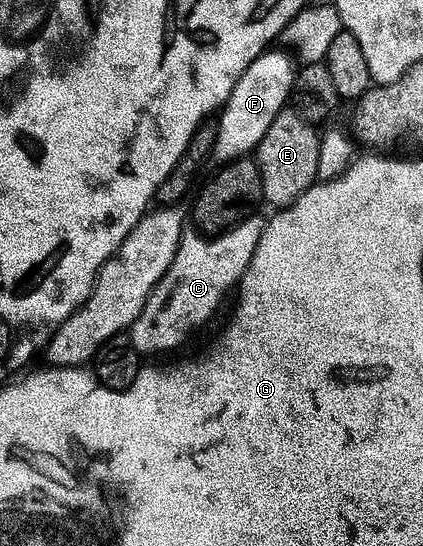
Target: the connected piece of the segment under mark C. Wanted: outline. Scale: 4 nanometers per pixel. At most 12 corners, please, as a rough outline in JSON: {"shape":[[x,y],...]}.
{"shape":[[266,221],[186,231],[131,329],[173,352],[244,280]]}

